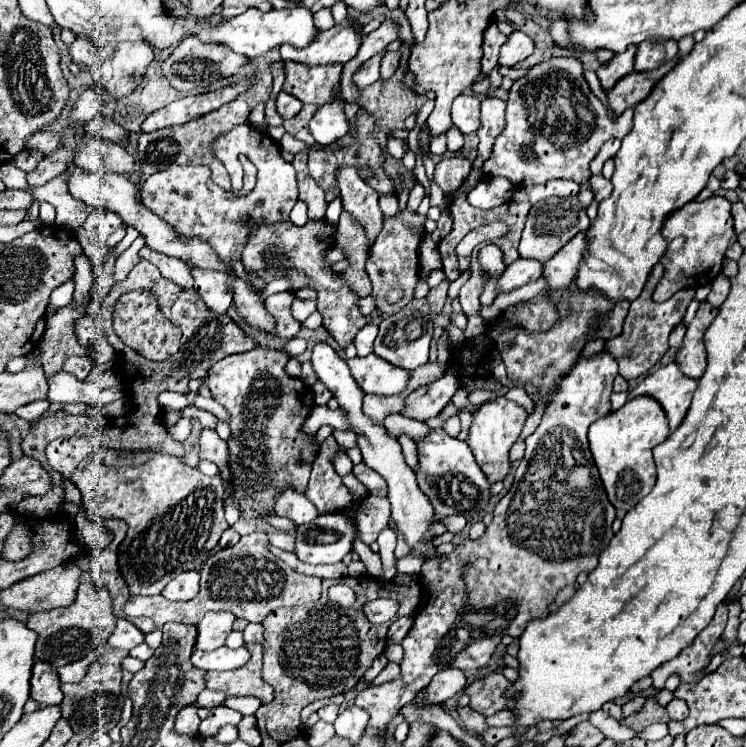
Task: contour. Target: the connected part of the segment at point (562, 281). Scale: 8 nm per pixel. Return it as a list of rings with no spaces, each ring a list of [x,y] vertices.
[[[585,233],[575,235],[575,239],[571,239],[567,247],[563,247],[553,259],[549,259],[549,263],[543,263],[543,277],[549,283],[549,289],[567,289],[571,285],[583,259],[585,247]]]

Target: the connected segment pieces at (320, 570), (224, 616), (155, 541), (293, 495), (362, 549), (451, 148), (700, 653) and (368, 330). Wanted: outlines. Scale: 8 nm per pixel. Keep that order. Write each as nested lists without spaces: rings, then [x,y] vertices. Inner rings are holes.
[[[269,547],[269,551],[273,551],[273,555],[277,555],[279,559],[283,559],[289,567],[293,567],[297,573],[316,576],[323,579],[338,579],[343,575],[347,575],[347,566],[343,562],[335,564],[321,564],[321,565],[309,565],[295,559],[293,553],[287,553],[287,551],[281,551],[281,549],[275,549],[275,547]]]
[[[227,611],[205,615],[203,621],[197,625],[195,649],[201,649],[201,651],[219,649],[225,643],[227,635],[231,633],[233,621],[235,621],[235,617],[231,613],[227,613]]]
[[[103,451],[103,453],[99,453],[99,455],[95,457],[95,461],[91,461],[85,469],[73,469],[73,471],[69,471],[69,473],[65,473],[65,471],[59,469],[59,473],[61,473],[63,477],[67,477],[69,481],[73,481],[73,483],[79,487],[79,491],[81,491],[81,507],[83,507],[83,511],[87,513],[87,517],[89,517],[93,523],[101,525],[101,523],[107,521],[107,519],[123,519],[123,521],[127,523],[129,529],[127,529],[125,539],[123,539],[121,545],[119,545],[119,553],[117,553],[117,555],[119,555],[121,577],[125,579],[125,583],[127,583],[131,595],[157,595],[157,593],[163,591],[163,587],[165,587],[175,575],[179,575],[179,573],[183,573],[183,571],[191,571],[191,569],[197,569],[197,571],[199,571],[201,565],[203,565],[203,561],[207,559],[209,551],[219,543],[221,533],[223,533],[225,529],[229,529],[229,523],[227,523],[225,517],[223,517],[223,485],[221,485],[221,477],[219,477],[219,475],[217,475],[217,477],[207,477],[207,475],[199,473],[199,469],[193,469],[193,467],[185,465],[181,459],[177,459],[177,457],[173,457],[173,455],[161,455],[161,453],[129,453],[129,455],[121,457],[119,451]]]
[[[289,487],[277,495],[273,511],[279,517],[291,519],[295,525],[305,525],[319,515],[317,507],[313,507],[313,503],[309,503],[307,497],[303,497],[301,493],[297,493],[295,489],[289,489]]]
[[[355,529],[355,539],[353,539],[353,551],[361,557],[361,561],[365,563],[365,569],[371,577],[381,577],[381,557],[379,553],[373,553],[357,535],[357,529]]]
[[[453,127],[451,131],[449,131],[449,135],[447,135],[447,151],[449,153],[457,153],[461,147],[464,146],[464,135],[457,129],[457,127]]]
[[[721,603],[715,611],[715,617],[711,619],[709,627],[697,635],[697,639],[673,661],[667,661],[665,665],[657,667],[651,677],[653,677],[653,689],[665,689],[665,681],[669,675],[679,675],[681,683],[697,683],[703,677],[705,667],[709,665],[709,655],[713,651],[713,645],[717,639],[723,635],[727,623],[727,603]]]
[[[365,325],[353,339],[355,347],[357,347],[357,355],[365,357],[369,353],[373,353],[373,341],[377,337],[377,325]]]

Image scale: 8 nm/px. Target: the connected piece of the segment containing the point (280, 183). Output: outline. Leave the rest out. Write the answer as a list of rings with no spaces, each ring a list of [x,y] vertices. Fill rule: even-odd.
[[[245,123],[217,139],[215,157],[219,161],[223,161],[225,165],[239,163],[237,159],[239,155],[249,157],[249,161],[259,169],[257,187],[245,197],[239,197],[215,185],[211,179],[211,169],[205,165],[173,165],[167,167],[165,171],[151,175],[141,185],[141,201],[145,207],[149,207],[153,213],[165,219],[169,225],[173,225],[179,235],[201,237],[219,253],[219,257],[227,265],[231,265],[235,259],[241,259],[241,251],[247,245],[251,221],[263,221],[263,223],[285,221],[289,219],[289,213],[297,203],[295,169],[281,157],[281,151],[277,149],[275,141],[269,139],[265,131],[259,131],[249,123]],[[243,215],[247,215],[245,225],[241,225]]]

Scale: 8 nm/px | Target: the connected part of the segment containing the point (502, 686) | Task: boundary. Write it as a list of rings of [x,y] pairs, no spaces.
[[[493,671],[493,673],[473,681],[469,687],[465,687],[465,693],[471,697],[469,707],[485,717],[495,715],[501,709],[513,707],[515,701],[509,701],[505,697],[505,691],[509,689],[509,685],[511,683],[499,671]]]

